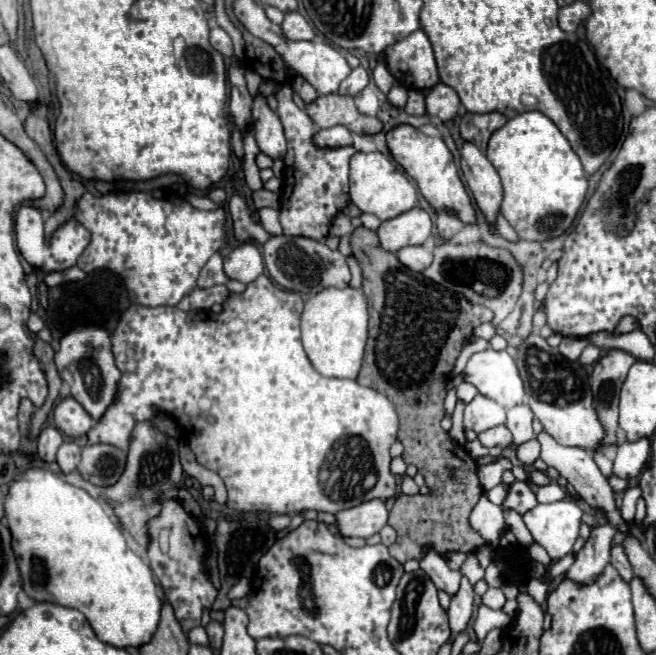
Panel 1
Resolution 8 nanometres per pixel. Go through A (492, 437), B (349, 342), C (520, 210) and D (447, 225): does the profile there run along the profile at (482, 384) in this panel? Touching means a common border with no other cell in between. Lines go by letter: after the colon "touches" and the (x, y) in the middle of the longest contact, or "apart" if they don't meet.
A: apart
B: apart
C: apart
D: apart

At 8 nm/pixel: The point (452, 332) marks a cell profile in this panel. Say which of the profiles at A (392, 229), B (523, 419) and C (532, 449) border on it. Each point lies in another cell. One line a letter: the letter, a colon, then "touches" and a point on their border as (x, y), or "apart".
A: touches (382, 246)
B: apart
C: apart

